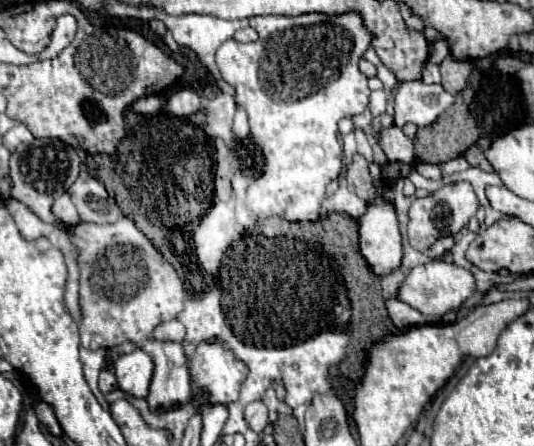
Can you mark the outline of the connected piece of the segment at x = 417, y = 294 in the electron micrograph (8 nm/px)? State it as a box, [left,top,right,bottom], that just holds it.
[396,259,474,317]

